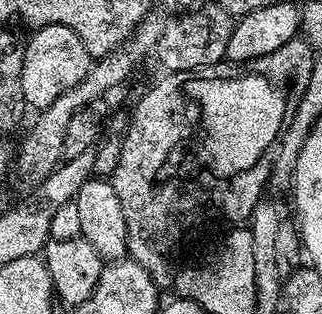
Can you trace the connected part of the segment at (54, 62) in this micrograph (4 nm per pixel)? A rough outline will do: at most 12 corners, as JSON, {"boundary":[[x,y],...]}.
{"boundary":[[64,25],[34,30],[21,91],[42,111],[85,79],[93,59]]}

